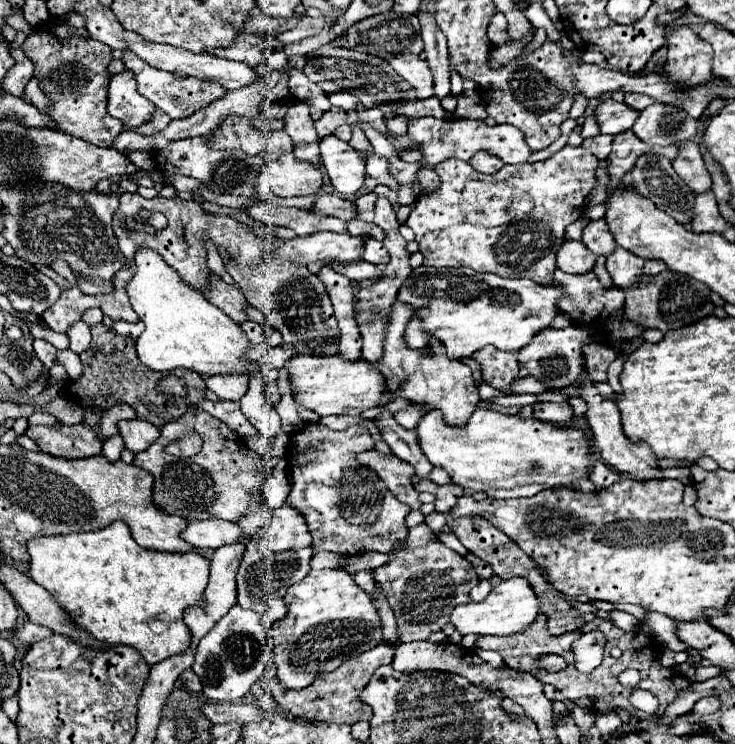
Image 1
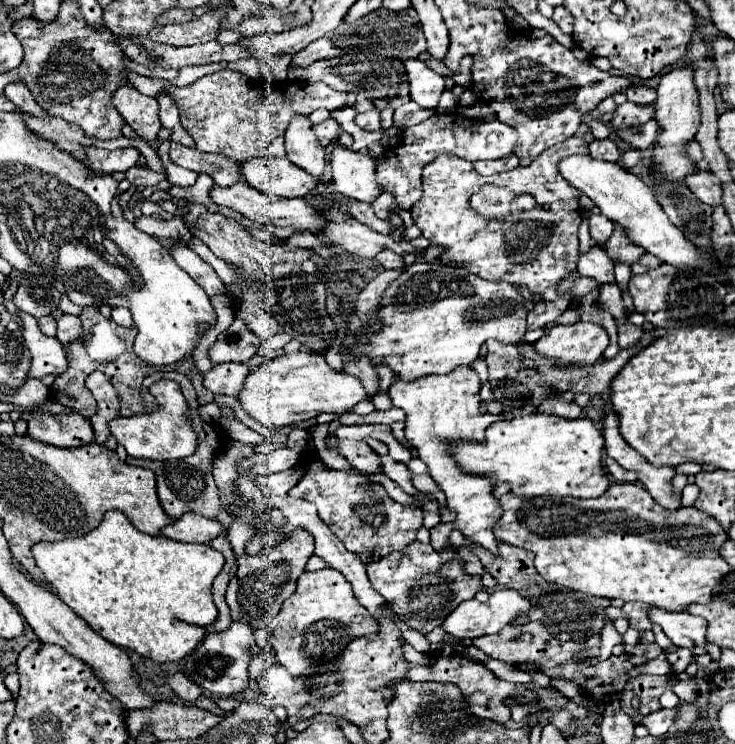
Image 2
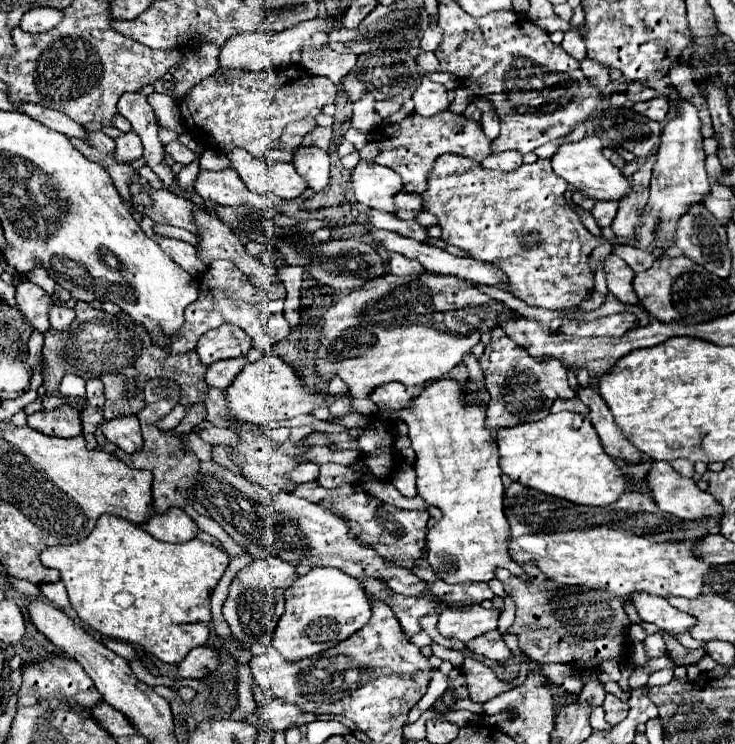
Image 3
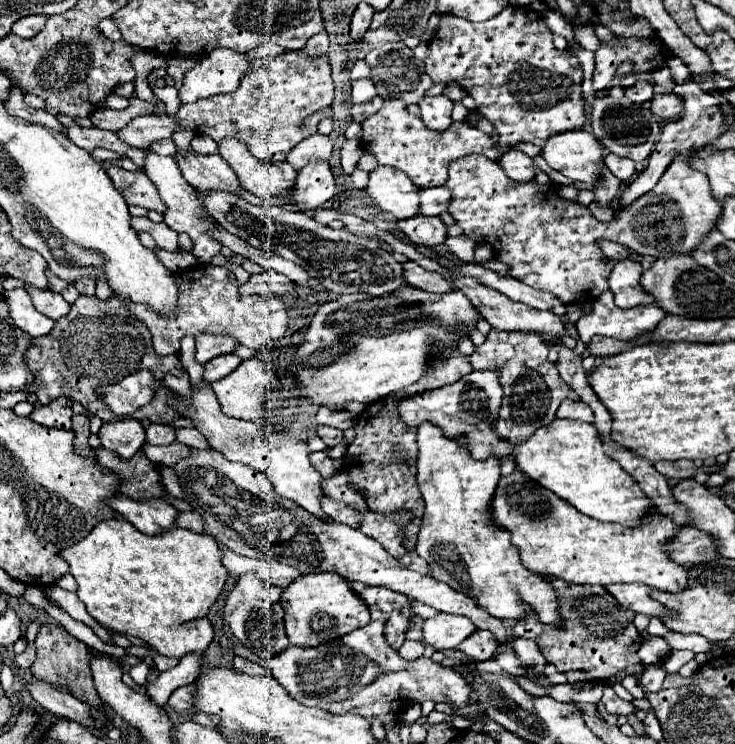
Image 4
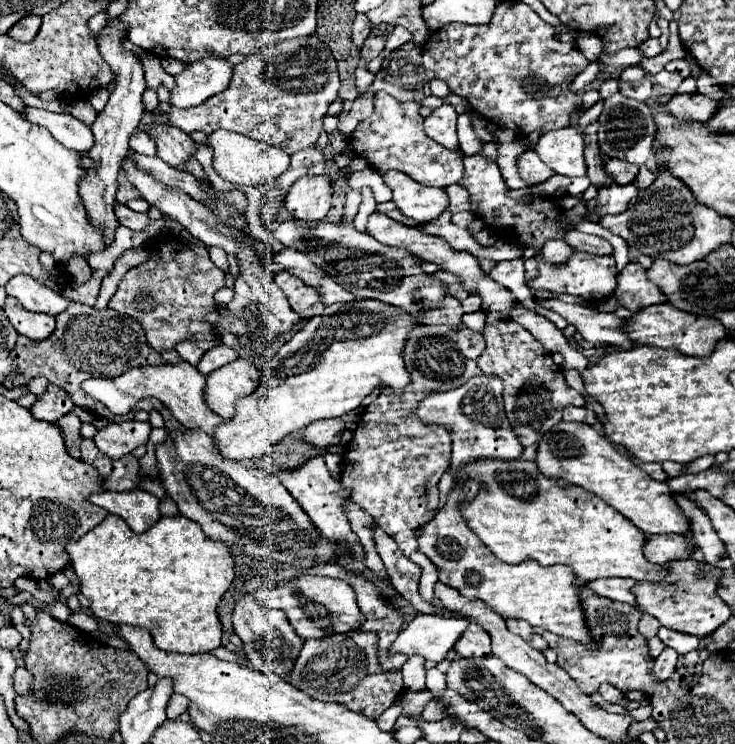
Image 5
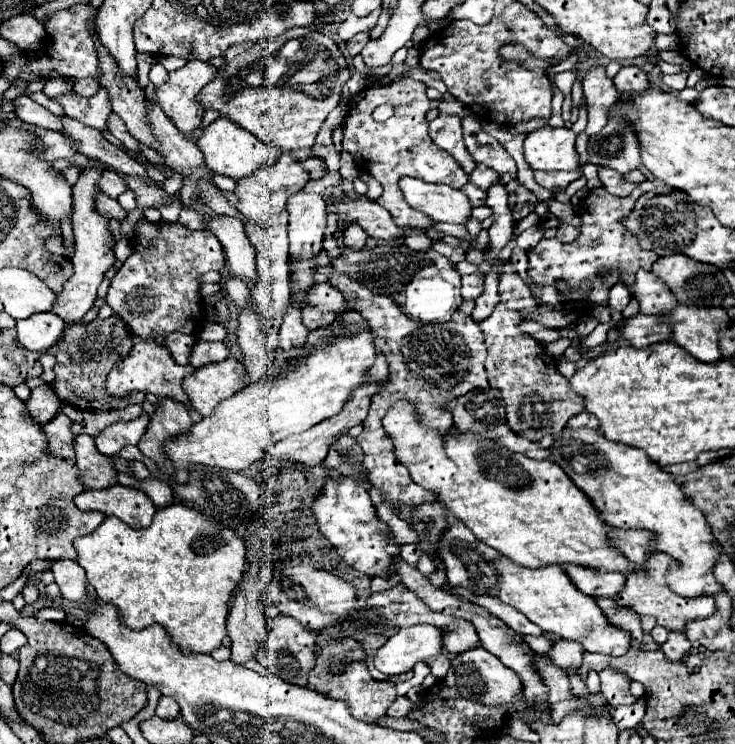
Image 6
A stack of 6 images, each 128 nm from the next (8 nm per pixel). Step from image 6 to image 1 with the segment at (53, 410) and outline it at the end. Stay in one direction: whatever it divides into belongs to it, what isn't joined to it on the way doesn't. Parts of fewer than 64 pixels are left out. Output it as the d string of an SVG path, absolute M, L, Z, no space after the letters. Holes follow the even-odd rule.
M84 424L60 426L60 428L28 426L26 436L30 436L42 452L58 458L66 458L66 460L100 456L100 450L102 450L102 442Z

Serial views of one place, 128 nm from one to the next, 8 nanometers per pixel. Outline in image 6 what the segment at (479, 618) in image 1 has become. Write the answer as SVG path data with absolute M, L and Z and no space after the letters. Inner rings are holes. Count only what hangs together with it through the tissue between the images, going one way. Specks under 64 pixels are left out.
M416 624L398 630L376 652L374 666L386 676L396 676L410 670L416 662L434 658L444 648L444 630L430 624Z

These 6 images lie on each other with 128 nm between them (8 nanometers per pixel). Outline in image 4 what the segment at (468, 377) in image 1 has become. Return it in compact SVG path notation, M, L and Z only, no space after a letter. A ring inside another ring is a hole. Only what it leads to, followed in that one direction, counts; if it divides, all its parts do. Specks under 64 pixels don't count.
M430 422L416 428L416 438L418 488L426 504L416 552L430 564L430 574L456 592L476 598L476 602L494 618L522 618L524 608L518 600L524 600L544 624L560 624L554 588L540 574L534 574L520 564L518 552L510 542L510 532L492 520L500 460L496 456L474 460L468 452L468 438L448 438L440 426Z

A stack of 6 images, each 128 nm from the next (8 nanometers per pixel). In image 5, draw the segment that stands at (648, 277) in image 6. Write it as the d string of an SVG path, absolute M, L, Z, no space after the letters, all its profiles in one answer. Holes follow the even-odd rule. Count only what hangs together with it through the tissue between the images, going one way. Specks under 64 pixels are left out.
M630 262L618 276L616 276L616 290L614 298L620 306L636 312L638 308L666 302L666 296L646 278L646 270L640 264Z

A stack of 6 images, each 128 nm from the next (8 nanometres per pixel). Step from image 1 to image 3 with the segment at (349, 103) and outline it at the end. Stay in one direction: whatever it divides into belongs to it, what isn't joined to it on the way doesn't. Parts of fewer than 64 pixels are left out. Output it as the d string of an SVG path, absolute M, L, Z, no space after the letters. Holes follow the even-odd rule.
M300 66L276 72L218 70L190 88L188 96L180 100L180 110L192 130L204 130L208 148L224 154L230 154L234 148L244 148L252 156L274 164L292 158L292 152L280 152L278 144L282 130L290 122L318 116L334 98L336 86L328 78L318 78Z

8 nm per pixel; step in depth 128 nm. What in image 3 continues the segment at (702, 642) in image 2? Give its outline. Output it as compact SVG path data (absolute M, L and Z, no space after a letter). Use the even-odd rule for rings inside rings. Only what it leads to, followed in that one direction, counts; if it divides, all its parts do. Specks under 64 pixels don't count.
M636 592L636 596L628 596L628 600L636 606L638 616L644 622L654 622L660 630L668 632L670 636L678 636L684 632L690 632L690 628L696 624L694 616L688 616L674 606L666 598L648 596L644 592Z

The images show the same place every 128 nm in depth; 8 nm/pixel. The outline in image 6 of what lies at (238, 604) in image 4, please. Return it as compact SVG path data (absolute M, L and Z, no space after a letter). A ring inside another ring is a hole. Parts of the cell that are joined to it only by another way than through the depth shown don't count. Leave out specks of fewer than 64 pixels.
M278 614L274 620L274 628L268 632L266 640L260 644L256 652L256 660L268 668L270 674L280 674L282 680L298 686L306 686L306 676L308 670L312 670L314 664L314 654L312 654L312 644L314 644L314 634L306 630L298 620L292 616L282 616Z

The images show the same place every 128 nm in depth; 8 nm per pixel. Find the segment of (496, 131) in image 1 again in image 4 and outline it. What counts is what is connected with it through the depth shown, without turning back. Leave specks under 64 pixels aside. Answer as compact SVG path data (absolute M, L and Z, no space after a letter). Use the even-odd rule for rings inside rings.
M386 102L374 116L362 122L362 146L376 156L378 164L388 164L406 172L418 188L442 186L448 178L448 164L456 158L470 154L482 154L490 160L500 158L500 152L494 152L494 140L468 122L452 122L446 132L436 132L426 128L420 116L408 114L406 108L386 108Z

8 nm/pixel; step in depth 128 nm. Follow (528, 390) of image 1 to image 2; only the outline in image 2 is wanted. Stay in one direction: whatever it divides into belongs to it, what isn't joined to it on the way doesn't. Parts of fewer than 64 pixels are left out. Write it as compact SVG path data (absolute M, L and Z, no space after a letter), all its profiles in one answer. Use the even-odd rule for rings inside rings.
M644 334L642 340L630 348L630 350L620 350L620 354L612 360L604 360L604 364L600 364L600 360L596 364L586 364L586 366L572 366L572 368L554 368L550 366L546 360L540 360L540 356L536 356L532 352L532 348L528 348L528 342L518 344L520 352L528 358L532 358L536 362L536 370L538 374L558 392L572 392L572 394L590 394L590 396L598 396L610 390L610 384L614 380L614 376L622 370L622 366L628 362L628 358L638 352L640 348L644 348L646 344L650 344L654 340L654 336Z

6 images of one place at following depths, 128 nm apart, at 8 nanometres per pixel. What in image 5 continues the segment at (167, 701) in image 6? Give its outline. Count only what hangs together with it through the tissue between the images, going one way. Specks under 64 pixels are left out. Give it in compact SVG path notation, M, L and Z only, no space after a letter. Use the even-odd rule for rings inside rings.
M172 694L166 708L168 718L180 718L186 710L188 710L188 698L184 698L182 694Z

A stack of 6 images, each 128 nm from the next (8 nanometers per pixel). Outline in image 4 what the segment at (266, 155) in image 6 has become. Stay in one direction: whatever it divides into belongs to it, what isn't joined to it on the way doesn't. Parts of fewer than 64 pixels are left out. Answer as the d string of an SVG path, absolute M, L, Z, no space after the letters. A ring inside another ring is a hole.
M222 140L220 156L232 166L244 190L256 194L258 198L278 198L288 196L296 184L296 170L288 162L264 164L256 160L240 140Z

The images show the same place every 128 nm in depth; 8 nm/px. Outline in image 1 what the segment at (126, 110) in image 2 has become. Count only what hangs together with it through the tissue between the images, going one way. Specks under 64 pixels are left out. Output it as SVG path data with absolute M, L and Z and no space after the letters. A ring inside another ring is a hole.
M130 70L114 74L108 84L108 114L122 120L124 126L136 128L148 122L156 106L138 94L136 78Z

